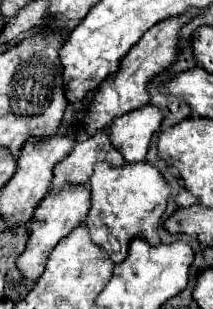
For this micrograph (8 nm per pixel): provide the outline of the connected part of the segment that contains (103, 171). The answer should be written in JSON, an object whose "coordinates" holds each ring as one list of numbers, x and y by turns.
{"coordinates":[[146,161,124,163,120,167,112,167,110,163,98,163,94,167,94,175,90,177,90,191,92,209,84,223,90,229,92,241,108,251,114,263,120,263,126,257,130,241,140,233,146,241,150,241,150,245,160,243,158,225,166,211,172,187,170,183,166,183,164,175,156,165]]}

